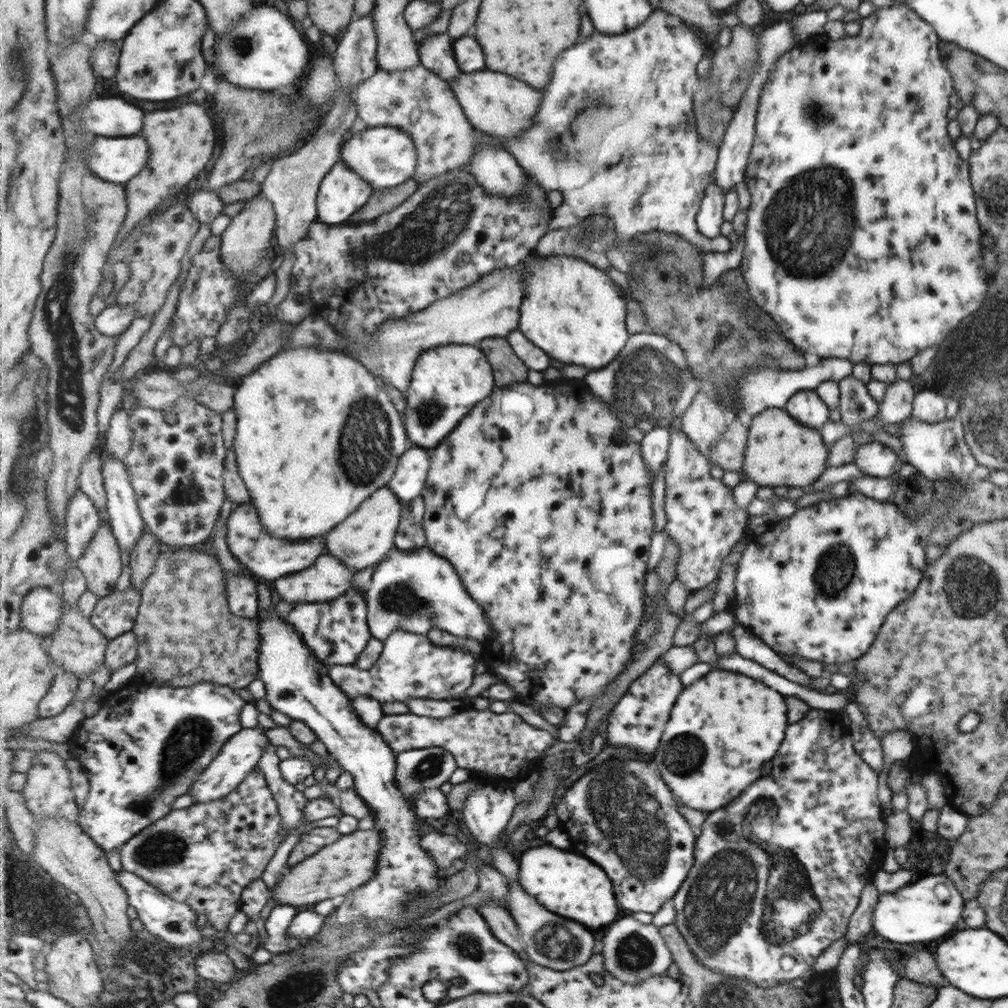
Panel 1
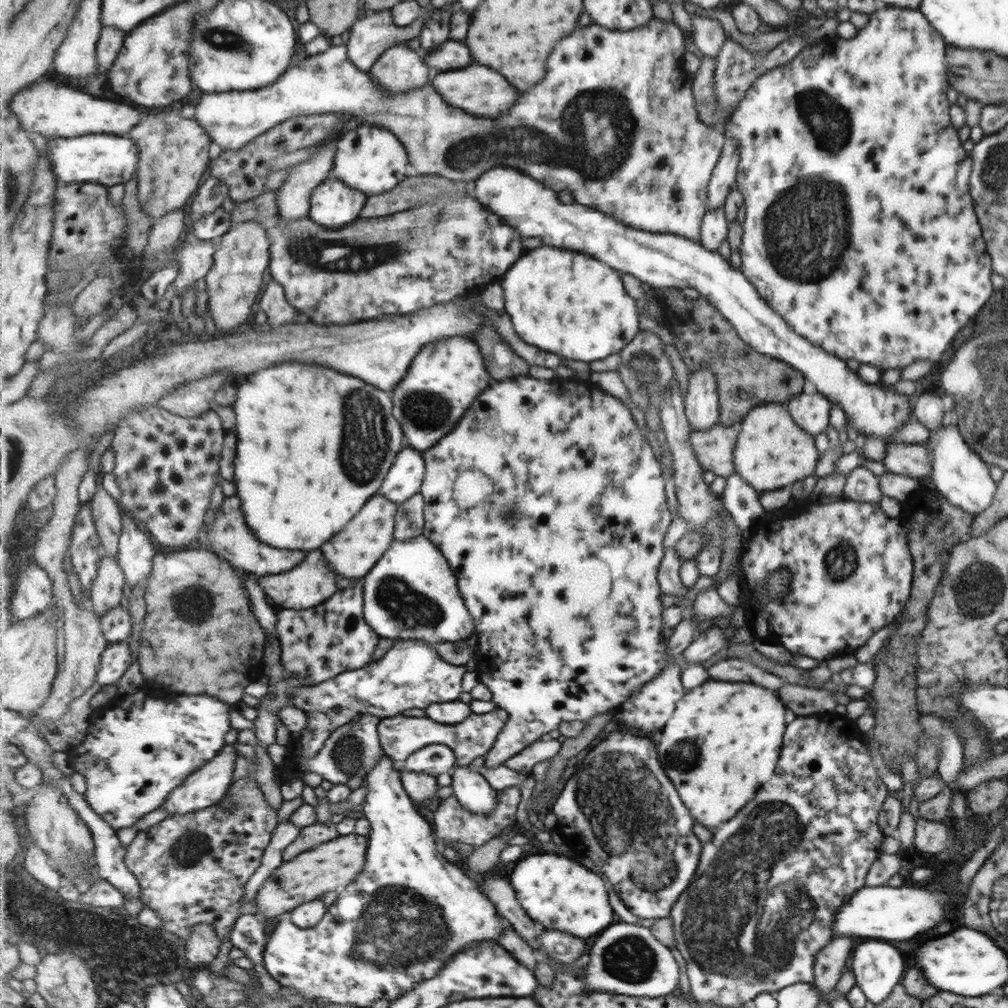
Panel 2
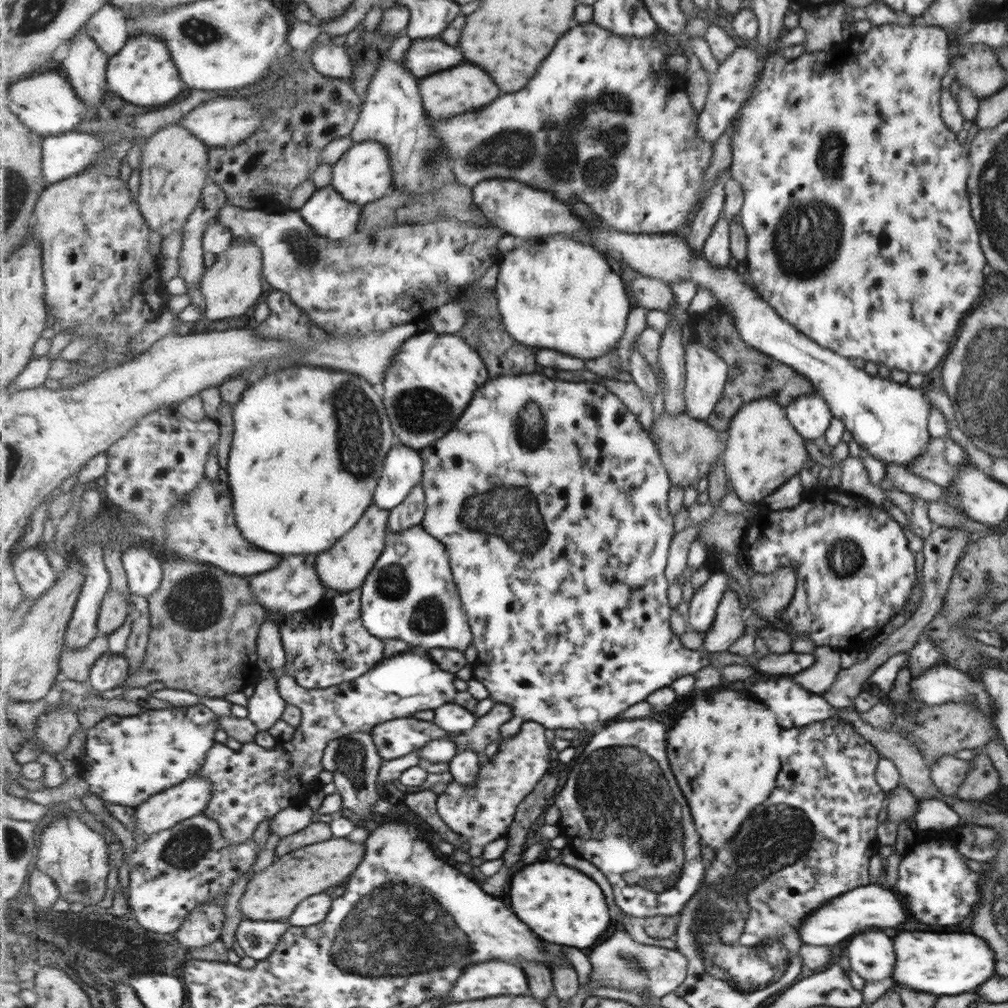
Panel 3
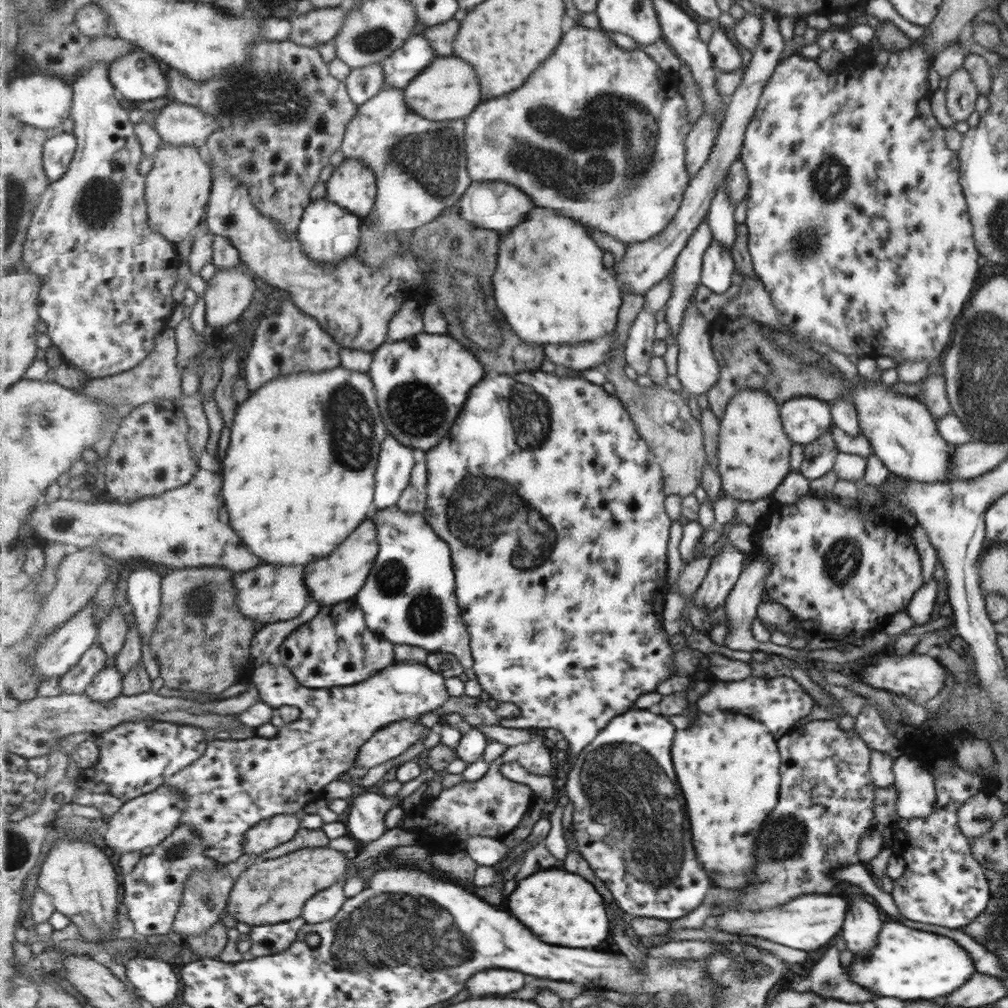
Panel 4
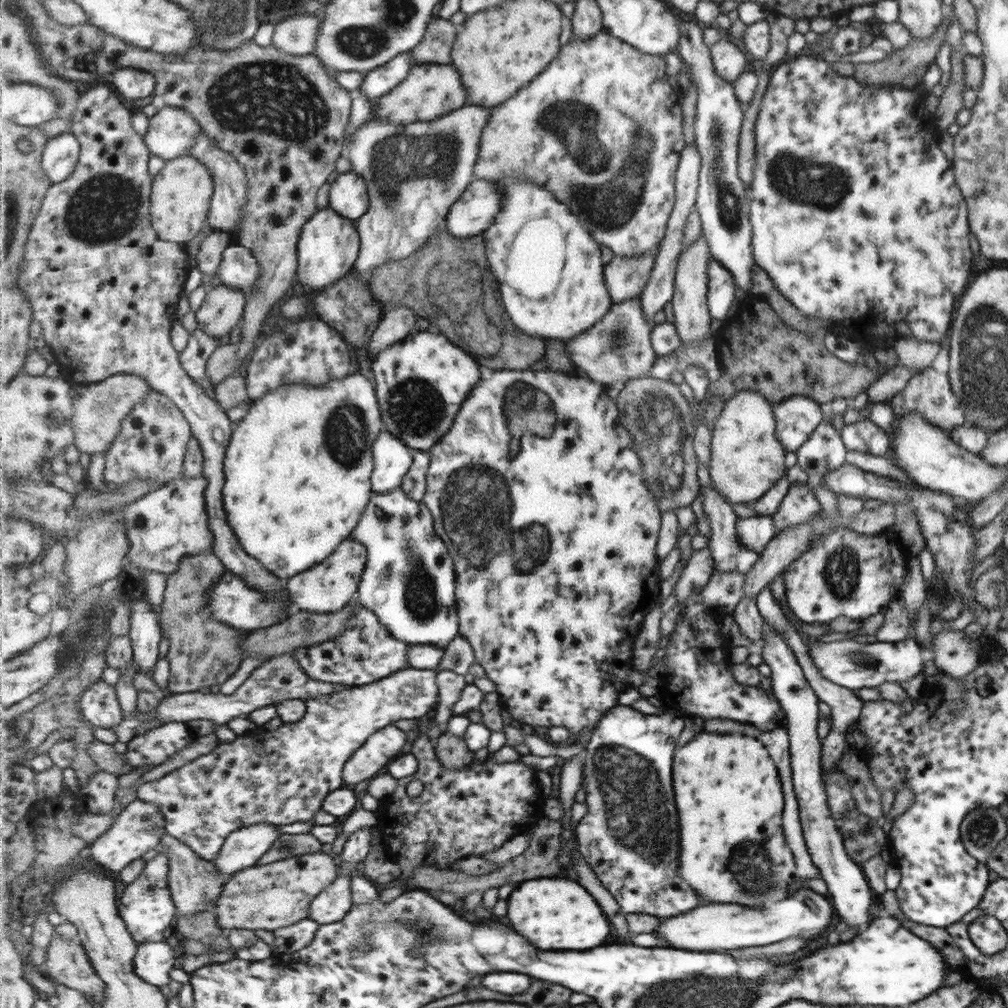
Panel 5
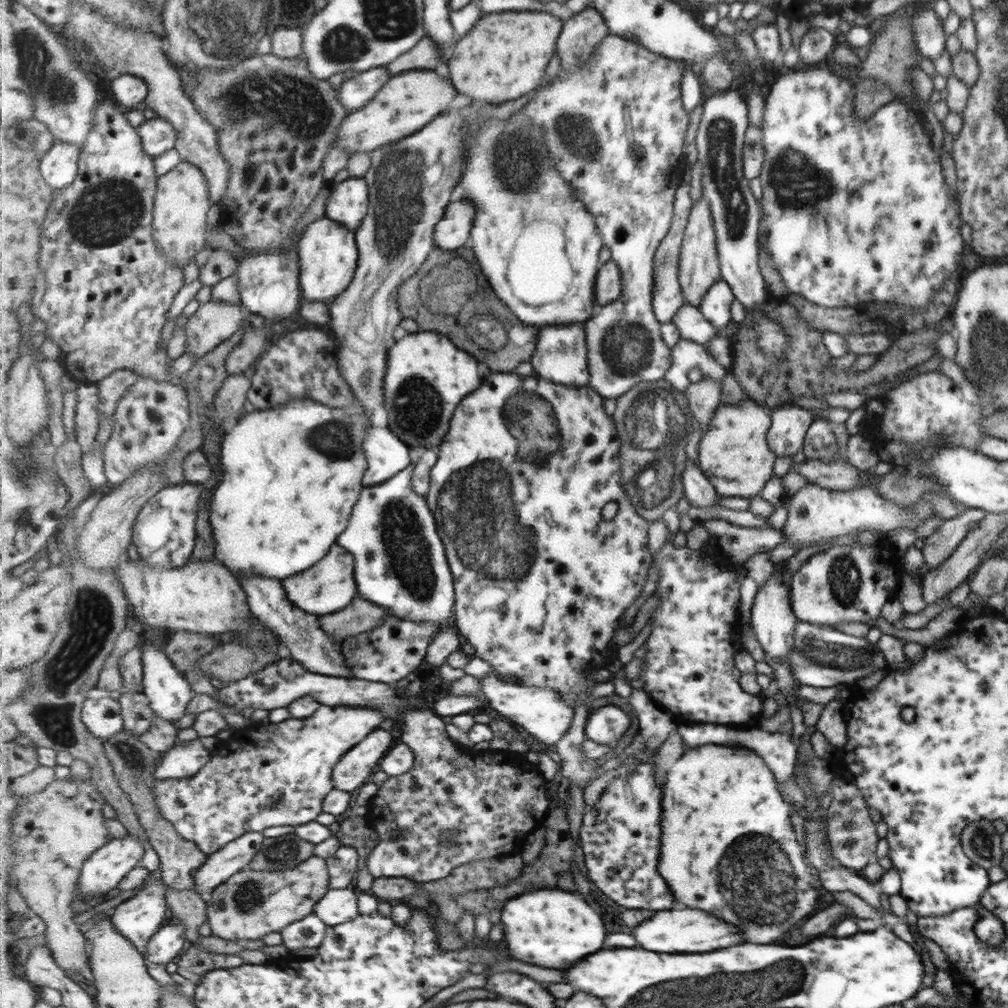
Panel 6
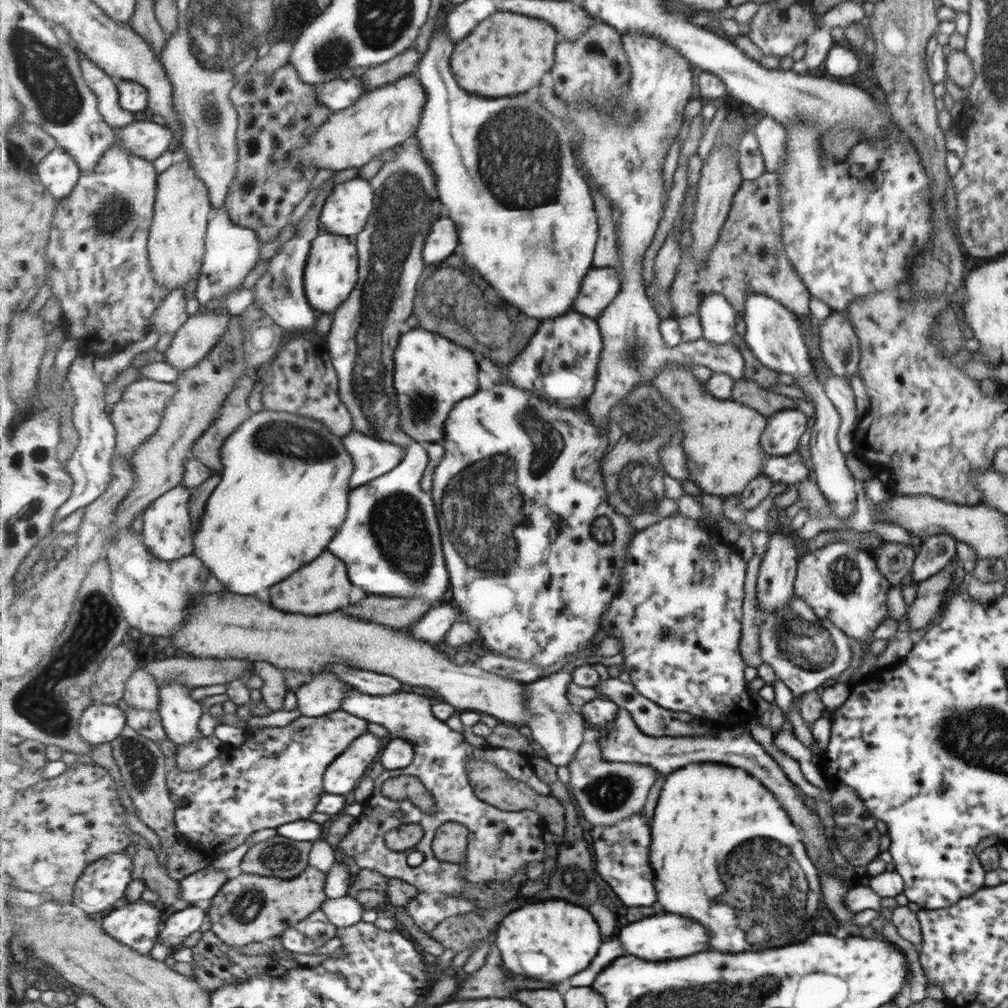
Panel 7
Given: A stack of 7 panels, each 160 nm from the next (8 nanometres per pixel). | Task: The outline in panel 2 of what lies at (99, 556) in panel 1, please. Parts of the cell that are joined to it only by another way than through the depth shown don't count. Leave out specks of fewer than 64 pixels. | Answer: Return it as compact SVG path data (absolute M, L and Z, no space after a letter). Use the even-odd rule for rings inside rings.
M103 553L91 593L92 609L100 618L108 610L126 603L123 598L125 583L127 583L126 574L118 559Z

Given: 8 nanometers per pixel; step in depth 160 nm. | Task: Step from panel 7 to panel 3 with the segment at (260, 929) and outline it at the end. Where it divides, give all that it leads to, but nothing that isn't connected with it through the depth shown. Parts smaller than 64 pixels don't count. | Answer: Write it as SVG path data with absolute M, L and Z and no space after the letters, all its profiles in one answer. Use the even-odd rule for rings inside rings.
M333 838L278 857L266 869L253 876L240 899L239 909L244 918L251 920L289 920L307 898L346 884L360 867L365 855L365 844L348 838Z

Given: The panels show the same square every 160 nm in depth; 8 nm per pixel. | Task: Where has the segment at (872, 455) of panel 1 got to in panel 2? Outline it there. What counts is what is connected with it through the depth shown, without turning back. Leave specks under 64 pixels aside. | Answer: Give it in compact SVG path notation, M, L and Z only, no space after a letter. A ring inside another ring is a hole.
M893 443L885 447L882 457L878 457L887 473L899 474L918 480L928 480L931 463L929 463L929 449L923 443Z

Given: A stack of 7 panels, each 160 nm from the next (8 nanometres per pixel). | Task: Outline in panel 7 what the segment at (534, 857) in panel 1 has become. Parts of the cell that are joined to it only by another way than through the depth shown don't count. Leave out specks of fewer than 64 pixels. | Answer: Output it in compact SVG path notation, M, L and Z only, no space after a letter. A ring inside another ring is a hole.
M545 900L510 912L499 924L496 944L505 956L505 966L515 974L561 984L593 962L603 938L589 910L565 900Z

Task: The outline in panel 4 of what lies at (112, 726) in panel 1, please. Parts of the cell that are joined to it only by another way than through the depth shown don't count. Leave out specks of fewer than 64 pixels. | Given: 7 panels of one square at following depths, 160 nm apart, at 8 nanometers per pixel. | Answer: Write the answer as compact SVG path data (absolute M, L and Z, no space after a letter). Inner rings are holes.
M165 721L128 722L115 726L109 732L99 733L95 742L100 748L100 759L93 766L96 781L110 785L110 793L126 801L149 794L166 784L168 778L192 766L208 750L207 731L197 725L176 724Z

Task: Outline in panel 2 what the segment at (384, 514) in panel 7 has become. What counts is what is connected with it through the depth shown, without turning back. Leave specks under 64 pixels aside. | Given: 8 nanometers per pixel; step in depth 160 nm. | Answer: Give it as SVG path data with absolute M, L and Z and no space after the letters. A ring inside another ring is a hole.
M424 535L409 541L393 541L384 558L363 578L363 585L365 618L382 638L417 639L436 645L443 641L465 641L476 632L473 615L460 591L458 576L444 552Z

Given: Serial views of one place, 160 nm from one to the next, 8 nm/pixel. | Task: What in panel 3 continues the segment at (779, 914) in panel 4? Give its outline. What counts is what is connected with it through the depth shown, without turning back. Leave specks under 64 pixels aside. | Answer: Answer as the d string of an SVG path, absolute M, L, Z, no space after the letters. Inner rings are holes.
M874 883L844 892L833 900L825 901L823 907L810 912L802 920L802 926L792 935L797 935L801 945L831 947L861 931L876 928L887 934L893 934L899 932L901 926L911 926L911 920L901 900L897 898L895 890L881 888Z

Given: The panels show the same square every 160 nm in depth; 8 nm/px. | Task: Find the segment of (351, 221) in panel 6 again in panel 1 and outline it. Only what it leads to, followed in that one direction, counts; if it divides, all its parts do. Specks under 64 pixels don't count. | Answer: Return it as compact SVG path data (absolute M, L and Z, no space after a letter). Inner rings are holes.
M371 127L348 137L342 145L341 159L355 169L376 190L391 188L413 179L419 168L419 152L413 137L395 127Z

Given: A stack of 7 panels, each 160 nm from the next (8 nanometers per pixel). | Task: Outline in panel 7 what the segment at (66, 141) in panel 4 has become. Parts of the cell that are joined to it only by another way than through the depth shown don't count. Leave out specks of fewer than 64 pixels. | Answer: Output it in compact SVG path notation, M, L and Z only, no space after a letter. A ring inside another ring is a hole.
M57 145L39 162L37 173L48 191L57 200L63 200L73 192L83 171L71 153Z

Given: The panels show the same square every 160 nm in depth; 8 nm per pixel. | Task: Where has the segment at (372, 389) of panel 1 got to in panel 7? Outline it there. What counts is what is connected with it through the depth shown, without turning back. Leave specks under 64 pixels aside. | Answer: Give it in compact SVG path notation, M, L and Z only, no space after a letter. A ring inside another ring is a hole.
M268 409L253 413L238 430L235 430L227 438L221 449L224 465L222 481L208 500L208 508L206 508L204 518L200 521L198 530L194 534L195 555L200 556L201 560L213 570L213 574L228 586L229 592L239 592L240 595L255 595L259 592L265 592L271 586L279 584L281 580L289 578L293 572L297 572L303 566L307 566L309 562L313 562L315 558L319 558L329 548L331 540L337 536L337 532L341 530L341 526L347 518L350 493L353 489L351 482L353 473L355 473L355 462L353 462L353 456L349 454L349 449L346 447L343 437L335 436L325 424L321 424L313 418L303 418L303 416L289 414L289 412L275 412Z

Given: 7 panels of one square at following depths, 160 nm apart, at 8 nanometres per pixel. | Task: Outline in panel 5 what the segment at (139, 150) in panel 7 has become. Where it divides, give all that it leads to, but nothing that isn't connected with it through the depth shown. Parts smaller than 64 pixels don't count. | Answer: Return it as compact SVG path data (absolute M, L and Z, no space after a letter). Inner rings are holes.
M166 105L150 118L144 139L152 154L168 161L189 154L202 129L192 112Z

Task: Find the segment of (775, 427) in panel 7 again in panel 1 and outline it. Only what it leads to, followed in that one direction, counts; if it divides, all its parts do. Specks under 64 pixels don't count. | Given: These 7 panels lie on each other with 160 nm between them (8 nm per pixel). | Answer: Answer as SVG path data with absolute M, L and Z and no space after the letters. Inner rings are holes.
M814 390L798 391L783 407L788 416L800 425L819 430L827 422L827 408Z

